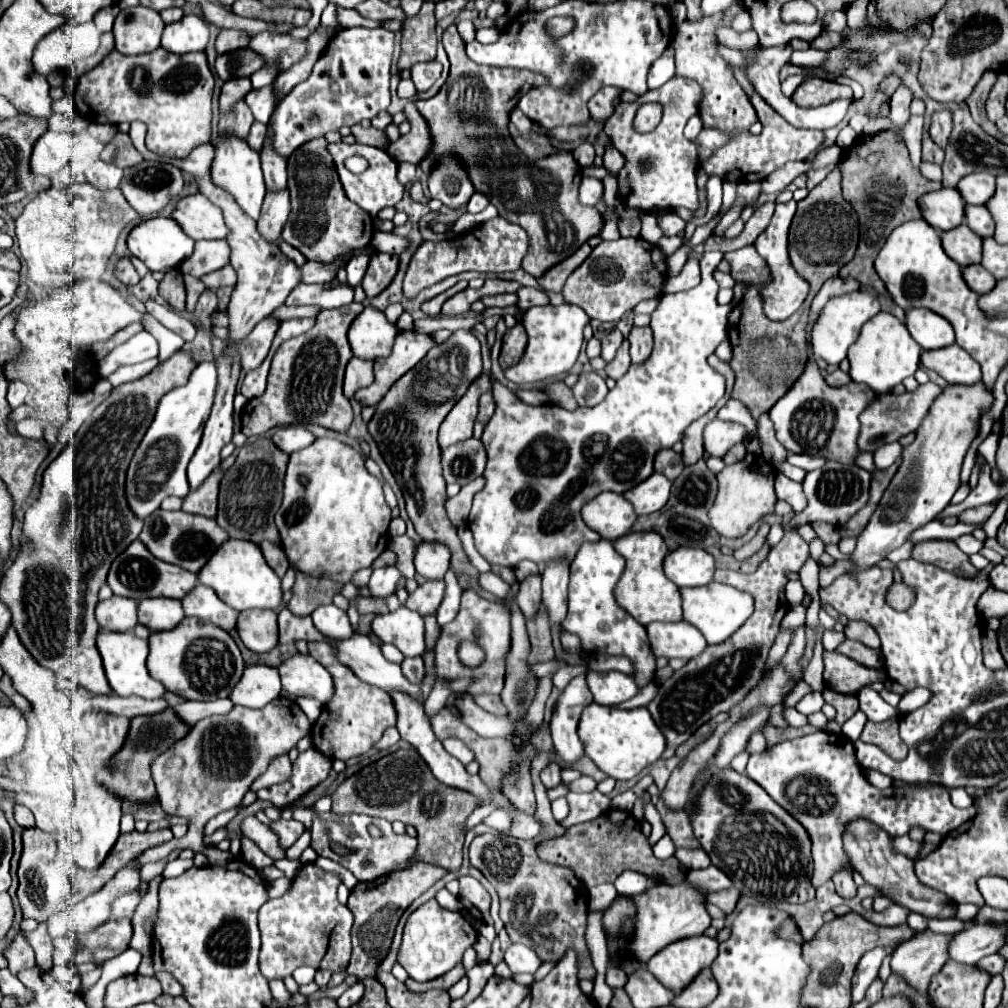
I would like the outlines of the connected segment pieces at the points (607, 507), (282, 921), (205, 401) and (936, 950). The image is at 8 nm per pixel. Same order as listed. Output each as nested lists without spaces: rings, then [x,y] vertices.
[[[611,491],[595,495],[589,503],[585,503],[581,517],[587,527],[609,541],[615,541],[617,537],[629,533],[631,525],[637,519],[633,507],[623,499],[623,495]]]
[[[315,863],[301,865],[291,887],[279,899],[267,901],[259,909],[261,955],[259,967],[267,979],[283,979],[297,967],[309,965],[331,973],[347,971],[351,957],[353,913],[337,901],[339,877],[323,871]]]
[[[199,363],[197,369],[191,373],[187,385],[177,387],[163,395],[159,401],[159,411],[151,427],[147,429],[143,441],[139,443],[125,479],[125,497],[129,509],[139,517],[145,519],[151,511],[159,509],[161,501],[169,495],[185,497],[189,493],[189,483],[185,469],[195,455],[195,449],[201,443],[203,425],[209,419],[209,411],[213,405],[213,391],[217,385],[217,369],[215,363]]]
[[[933,931],[915,935],[893,951],[893,973],[903,975],[909,985],[919,989],[921,993],[927,993],[929,979],[949,961],[951,941],[953,935],[939,935]]]

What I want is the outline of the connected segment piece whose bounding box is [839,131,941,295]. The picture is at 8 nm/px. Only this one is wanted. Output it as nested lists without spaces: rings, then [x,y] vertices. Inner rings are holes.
[[[877,131],[877,133],[863,135],[863,141],[857,139],[855,145],[851,145],[849,149],[843,151],[841,165],[843,165],[841,167],[843,197],[847,203],[851,203],[851,207],[855,209],[855,213],[859,217],[859,247],[857,247],[855,257],[841,267],[839,275],[843,279],[855,277],[861,285],[867,285],[867,287],[887,295],[883,281],[879,279],[879,275],[873,269],[873,261],[875,261],[879,249],[885,245],[889,233],[895,227],[903,225],[905,221],[921,217],[917,199],[929,191],[941,189],[941,183],[925,179],[913,167],[905,143],[899,141],[899,137],[895,137],[891,131]],[[871,153],[881,153],[879,163],[875,163],[875,165],[867,163],[867,157]]]

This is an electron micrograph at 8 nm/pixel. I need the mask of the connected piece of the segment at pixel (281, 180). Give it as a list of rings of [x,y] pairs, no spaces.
[[[271,135],[265,139],[265,149],[261,151],[261,165],[263,165],[263,177],[267,191],[283,191],[287,187],[287,161],[283,157],[277,157],[275,151],[271,151]]]

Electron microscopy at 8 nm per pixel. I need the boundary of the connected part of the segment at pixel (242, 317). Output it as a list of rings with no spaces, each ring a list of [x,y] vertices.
[[[203,145],[197,147],[187,159],[173,159],[171,163],[177,165],[181,171],[189,173],[199,187],[199,193],[203,193],[211,203],[215,203],[225,217],[225,223],[229,227],[229,235],[227,235],[227,243],[231,247],[231,267],[235,269],[239,283],[235,285],[235,291],[231,295],[229,301],[229,335],[235,343],[239,343],[239,339],[245,339],[245,335],[249,335],[253,331],[253,327],[265,319],[267,315],[271,315],[277,307],[283,305],[283,301],[287,299],[287,295],[291,293],[291,289],[301,281],[301,273],[297,269],[295,263],[291,263],[291,259],[287,259],[277,245],[269,245],[261,239],[261,235],[255,229],[255,221],[235,203],[235,199],[223,191],[221,187],[217,187],[211,181],[211,163],[213,163],[215,151],[213,145]]]

